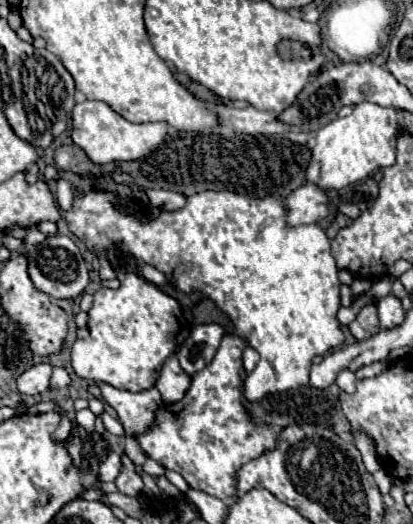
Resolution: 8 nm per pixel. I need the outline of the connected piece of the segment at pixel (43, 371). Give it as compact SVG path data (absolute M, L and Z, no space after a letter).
M37 363L29 367L23 375L17 377L17 389L23 395L43 395L49 389L51 381L51 365L49 363Z

